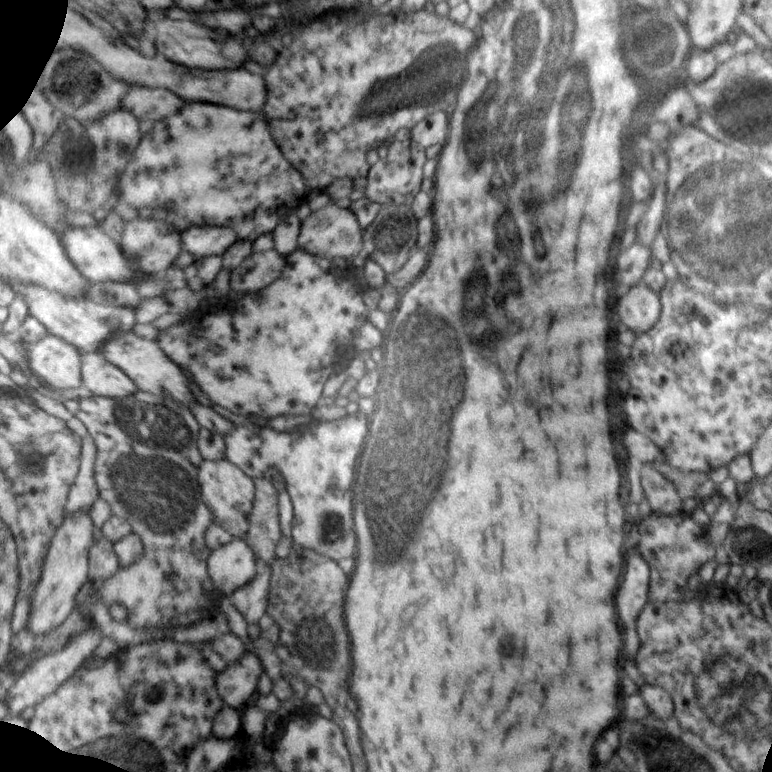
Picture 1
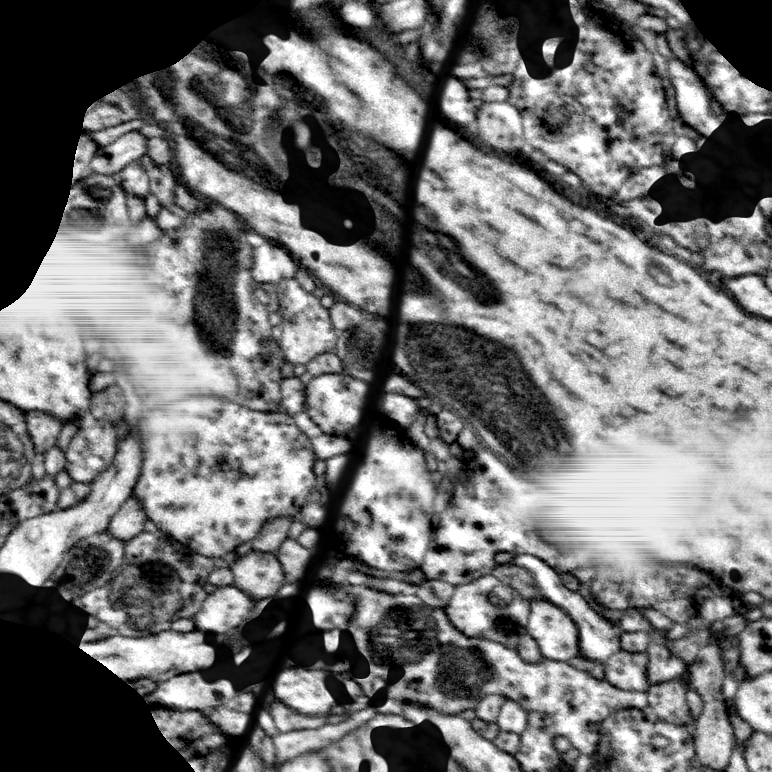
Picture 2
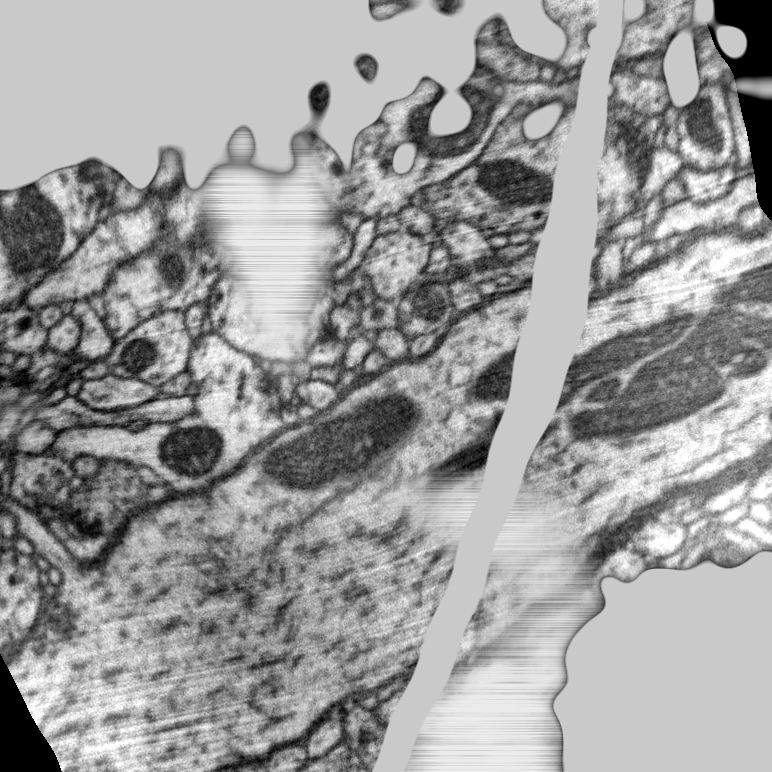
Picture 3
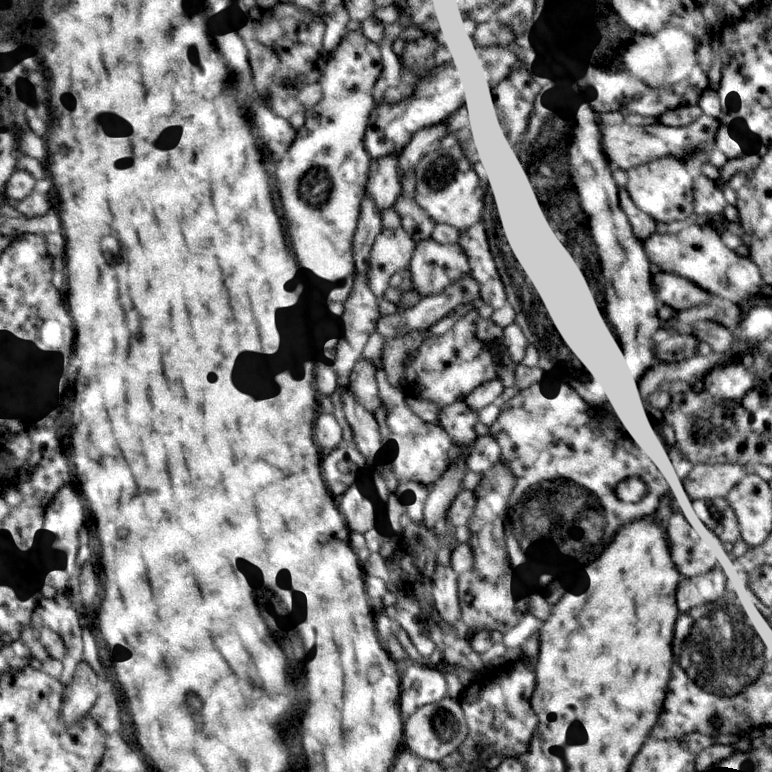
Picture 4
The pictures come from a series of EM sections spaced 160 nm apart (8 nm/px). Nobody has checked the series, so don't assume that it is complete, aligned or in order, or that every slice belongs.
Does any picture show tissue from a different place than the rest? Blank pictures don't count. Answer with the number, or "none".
none

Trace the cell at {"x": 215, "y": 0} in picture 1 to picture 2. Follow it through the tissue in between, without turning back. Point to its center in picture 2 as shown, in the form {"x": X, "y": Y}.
{"x": 43, "y": 430}

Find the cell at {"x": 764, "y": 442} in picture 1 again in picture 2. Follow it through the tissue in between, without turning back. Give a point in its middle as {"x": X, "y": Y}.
{"x": 691, "y": 102}

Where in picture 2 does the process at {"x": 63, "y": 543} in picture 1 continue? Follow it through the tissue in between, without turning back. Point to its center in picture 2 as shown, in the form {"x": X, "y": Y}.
{"x": 498, "y": 771}

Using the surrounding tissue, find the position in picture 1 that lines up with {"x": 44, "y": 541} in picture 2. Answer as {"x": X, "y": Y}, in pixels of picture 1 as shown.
{"x": 71, "y": 30}

